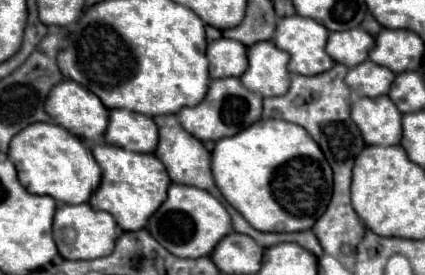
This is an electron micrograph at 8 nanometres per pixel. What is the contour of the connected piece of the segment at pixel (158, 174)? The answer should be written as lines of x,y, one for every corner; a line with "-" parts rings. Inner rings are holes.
106,142
94,146
92,152
102,168
102,182
92,194
90,206
112,212
122,230
142,230
148,224
152,212
156,212
156,208
160,208
168,196
166,192
170,186
170,176
164,164
154,154
138,154

